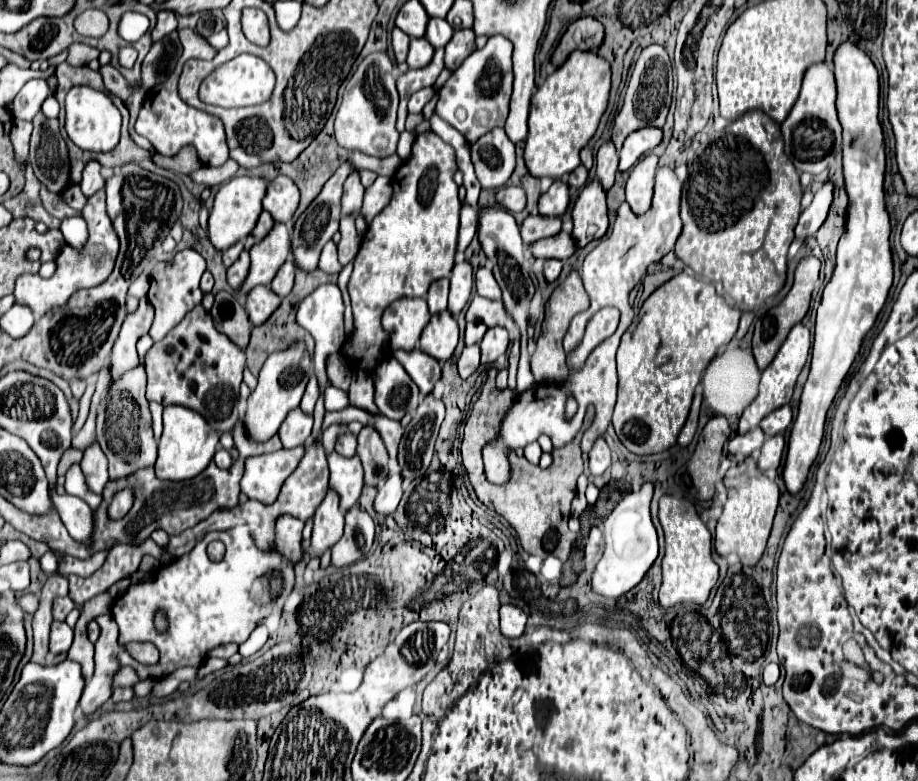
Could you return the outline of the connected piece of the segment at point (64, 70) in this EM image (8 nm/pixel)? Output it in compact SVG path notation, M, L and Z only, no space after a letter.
M60 63L56 67L56 79L58 79L58 87L54 91L54 97L58 99L60 107L64 105L66 91L70 91L70 87L74 85L88 85L92 89L104 89L100 73L92 71L90 67L72 67L68 63Z

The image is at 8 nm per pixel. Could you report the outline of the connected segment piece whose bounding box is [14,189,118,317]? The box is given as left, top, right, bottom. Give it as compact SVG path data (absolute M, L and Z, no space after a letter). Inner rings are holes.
M100 189L92 197L88 197L88 201L82 209L82 217L88 223L88 241L84 243L84 247L80 251L74 251L74 247L64 245L56 257L56 271L48 279L42 279L40 275L20 275L18 277L14 297L18 303L30 305L30 309L34 311L36 317L42 317L50 307L66 303L66 299L74 291L90 289L90 287L104 283L114 269L114 261L118 255L118 235L114 231L114 225L112 225L108 213L106 213L104 189ZM58 261L62 261L62 265L58 265Z

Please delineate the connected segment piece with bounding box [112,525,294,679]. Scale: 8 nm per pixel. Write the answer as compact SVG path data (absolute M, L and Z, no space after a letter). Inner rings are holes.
M238 525L238 527L232 527L230 531L212 531L200 543L196 543L196 547L188 555L178 557L172 565L162 567L156 573L154 581L132 585L122 597L114 601L112 615L120 627L120 645L150 641L160 651L160 661L152 665L152 669L148 669L148 665L142 665L138 661L128 661L128 651L122 651L118 659L122 665L134 667L140 679L146 679L146 677L162 679L174 673L178 667L186 667L186 665L200 667L210 649L222 643L244 643L248 635L254 631L256 623L274 611L274 605L280 603L282 593L288 595L292 591L292 585L294 585L294 567L290 567L290 563L286 563L286 559L282 559L282 555L278 555L274 547L270 551L258 551L246 527ZM210 541L222 541L226 545L226 555L220 563L212 563L206 555L206 547ZM158 609L164 609L170 621L168 631L162 635L154 629L154 611Z

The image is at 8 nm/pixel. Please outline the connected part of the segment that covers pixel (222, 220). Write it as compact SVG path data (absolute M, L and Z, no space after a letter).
M234 177L220 187L208 219L208 241L214 245L216 251L224 251L236 241L242 241L250 235L262 211L262 195L266 195L266 183L268 181L260 177Z

